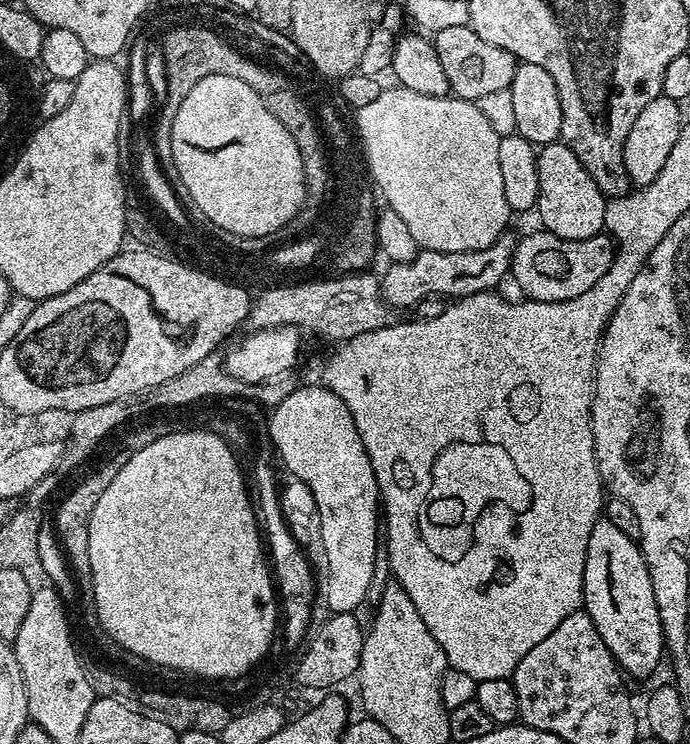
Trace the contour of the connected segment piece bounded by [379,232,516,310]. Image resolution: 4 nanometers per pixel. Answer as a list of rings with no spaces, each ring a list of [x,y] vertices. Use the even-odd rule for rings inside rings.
[[[505,232],[490,247],[476,251],[448,252],[419,249],[414,259],[406,263],[389,263],[379,279],[380,290],[386,303],[397,310],[415,307],[428,296],[459,298],[472,293],[495,289],[496,284],[511,269],[515,237]]]

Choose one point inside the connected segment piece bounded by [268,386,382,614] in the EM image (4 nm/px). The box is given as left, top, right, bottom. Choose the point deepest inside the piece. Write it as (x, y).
(314, 434)

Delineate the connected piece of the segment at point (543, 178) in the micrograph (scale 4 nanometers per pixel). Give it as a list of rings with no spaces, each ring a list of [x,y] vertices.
[[[563,142],[543,145],[536,153],[538,172],[538,194],[535,207],[540,212],[540,220],[545,229],[567,240],[581,240],[598,236],[604,232],[606,218],[606,197],[586,174],[582,162]]]

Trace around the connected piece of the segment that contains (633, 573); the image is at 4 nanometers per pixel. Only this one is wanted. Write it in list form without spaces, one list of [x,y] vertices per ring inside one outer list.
[[[603,518],[594,522],[594,530],[590,530],[590,542],[586,546],[582,608],[625,673],[648,676],[659,666],[660,659],[665,659],[662,618],[658,618],[650,570],[640,552],[639,543],[626,538],[614,522]]]

